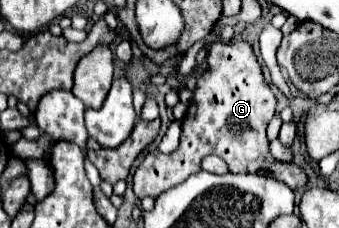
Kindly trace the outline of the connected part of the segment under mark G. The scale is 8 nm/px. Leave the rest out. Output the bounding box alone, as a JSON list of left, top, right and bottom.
[132,43,308,197]

